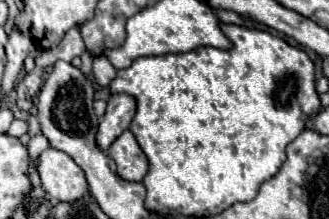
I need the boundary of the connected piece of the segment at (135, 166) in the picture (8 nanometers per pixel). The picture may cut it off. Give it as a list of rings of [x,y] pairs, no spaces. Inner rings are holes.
[[[125,130],[107,150],[107,156],[115,160],[117,164],[117,174],[123,180],[131,182],[141,182],[145,172],[147,172],[147,158],[143,150],[139,148],[135,136],[131,130]]]

